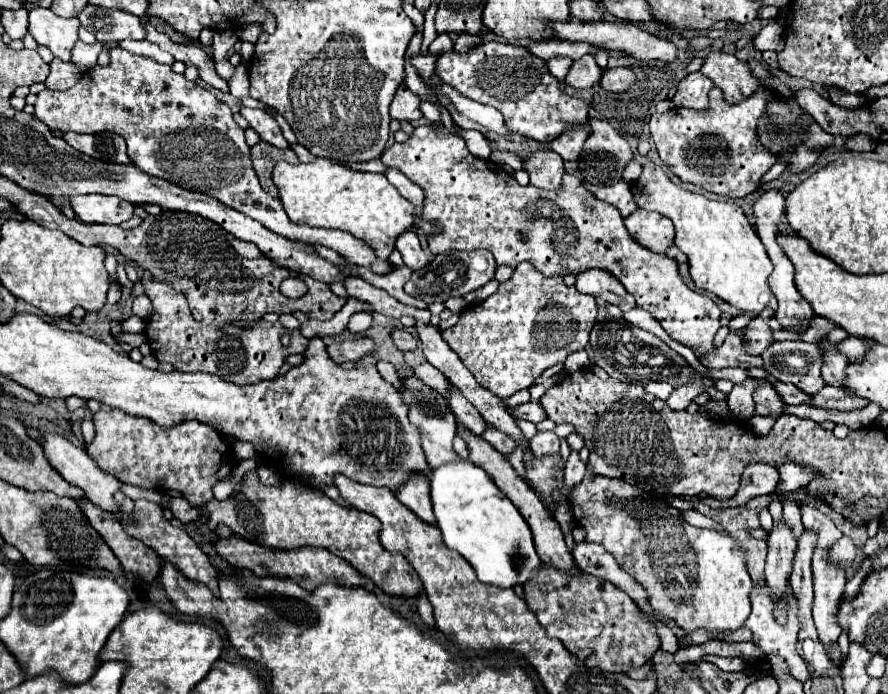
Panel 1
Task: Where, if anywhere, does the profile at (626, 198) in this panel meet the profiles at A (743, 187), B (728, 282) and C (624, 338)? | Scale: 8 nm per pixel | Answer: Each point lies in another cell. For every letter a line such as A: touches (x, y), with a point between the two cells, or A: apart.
A: apart
B: touches (633, 195)
C: apart

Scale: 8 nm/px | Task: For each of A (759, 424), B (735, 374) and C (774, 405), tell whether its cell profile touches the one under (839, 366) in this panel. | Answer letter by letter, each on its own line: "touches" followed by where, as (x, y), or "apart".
A: apart
B: apart
C: apart

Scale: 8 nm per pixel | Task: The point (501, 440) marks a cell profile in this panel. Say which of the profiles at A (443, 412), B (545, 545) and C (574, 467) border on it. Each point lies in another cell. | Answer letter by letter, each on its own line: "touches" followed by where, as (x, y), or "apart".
A: apart
B: touches (492, 446)
C: apart

